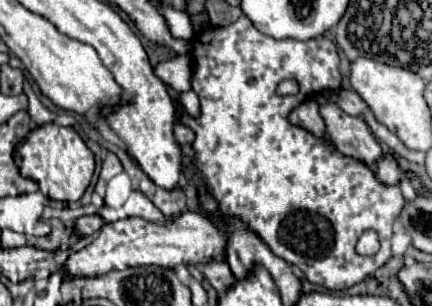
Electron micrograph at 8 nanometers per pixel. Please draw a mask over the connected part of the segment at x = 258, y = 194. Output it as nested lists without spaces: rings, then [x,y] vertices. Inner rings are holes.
[[[239,16],[237,22],[233,22],[231,26],[223,26],[223,28],[215,28],[213,34],[197,34],[193,40],[193,54],[195,54],[195,76],[191,80],[193,84],[193,90],[197,92],[199,96],[199,104],[201,104],[201,116],[199,118],[189,118],[187,114],[183,116],[183,124],[189,126],[193,132],[195,132],[195,140],[193,140],[193,148],[195,148],[195,160],[197,160],[197,168],[203,172],[209,188],[211,188],[211,194],[215,196],[215,200],[219,202],[219,210],[231,218],[239,218],[243,220],[243,224],[247,224],[249,230],[253,230],[269,248],[273,254],[277,254],[279,258],[287,260],[289,264],[297,266],[303,270],[305,278],[313,284],[319,284],[319,286],[325,286],[329,290],[345,290],[361,280],[365,280],[369,274],[373,274],[379,266],[383,266],[389,258],[391,258],[391,234],[393,234],[393,218],[403,210],[403,196],[401,196],[401,190],[399,186],[383,186],[375,174],[371,172],[371,168],[355,158],[349,158],[349,156],[343,156],[341,152],[337,152],[337,148],[329,142],[329,140],[321,140],[317,136],[313,136],[311,132],[299,128],[299,126],[293,126],[289,124],[287,120],[287,114],[293,106],[297,106],[299,102],[303,102],[307,96],[315,94],[315,92],[325,92],[325,90],[337,90],[339,84],[341,84],[341,74],[339,74],[339,54],[337,54],[337,46],[333,40],[325,38],[325,36],[317,36],[317,38],[311,38],[311,40],[275,40],[271,36],[265,36],[261,34],[247,16]],[[281,80],[297,80],[299,84],[299,92],[295,96],[277,96],[275,94],[275,88]],[[365,230],[375,230],[379,240],[381,240],[381,248],[375,256],[359,256],[355,252],[355,244],[359,240],[359,236],[365,232]]]

